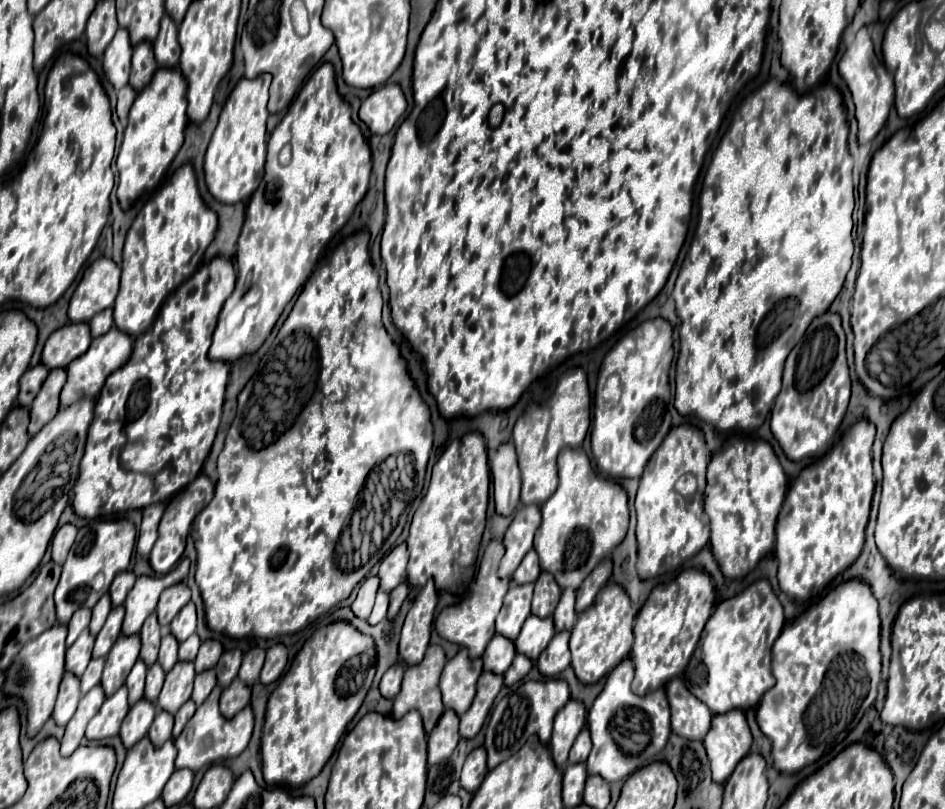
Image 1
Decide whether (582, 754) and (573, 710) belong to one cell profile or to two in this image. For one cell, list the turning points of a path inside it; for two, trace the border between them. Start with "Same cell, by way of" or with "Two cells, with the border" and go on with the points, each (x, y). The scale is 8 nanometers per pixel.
Two cells, with the border (568, 763), (570, 749), (572, 748), (572, 745), (574, 744), (576, 737), (580, 734), (580, 731), (586, 726)

